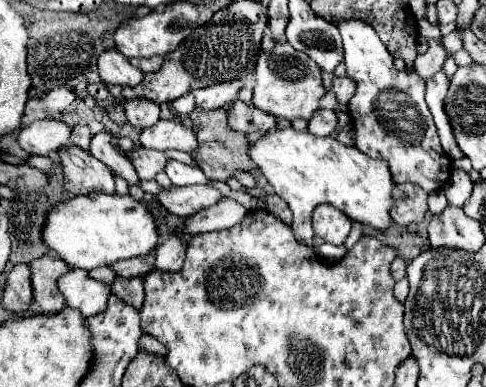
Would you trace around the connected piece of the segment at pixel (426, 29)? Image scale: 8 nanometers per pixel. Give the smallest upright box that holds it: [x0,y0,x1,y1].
[417,19,441,39]

